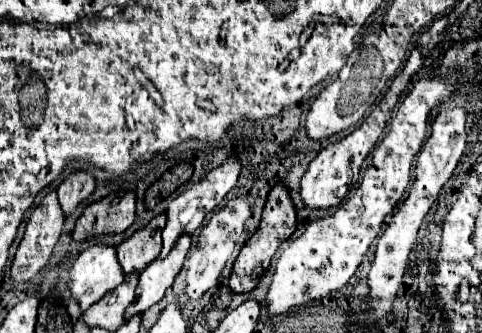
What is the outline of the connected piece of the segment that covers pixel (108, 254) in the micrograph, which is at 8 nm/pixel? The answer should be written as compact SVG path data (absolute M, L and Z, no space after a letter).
M94 244L80 252L70 272L70 292L80 302L82 312L98 302L108 290L116 288L124 280L122 268L118 268L116 246Z

